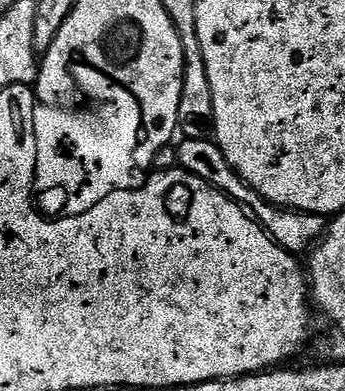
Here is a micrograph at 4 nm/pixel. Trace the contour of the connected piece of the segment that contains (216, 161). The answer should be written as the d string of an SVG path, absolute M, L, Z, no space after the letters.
M182 139L177 144L178 167L183 171L192 173L196 177L203 179L208 186L214 187L217 191L223 191L234 203L246 210L246 214L256 220L260 226L286 251L291 253L305 252L313 248L318 240L326 234L328 226L327 216L308 213L307 211L292 211L289 207L275 207L273 203L267 203L256 189L252 189L240 178L228 165L224 153L219 149L217 143L210 139Z

